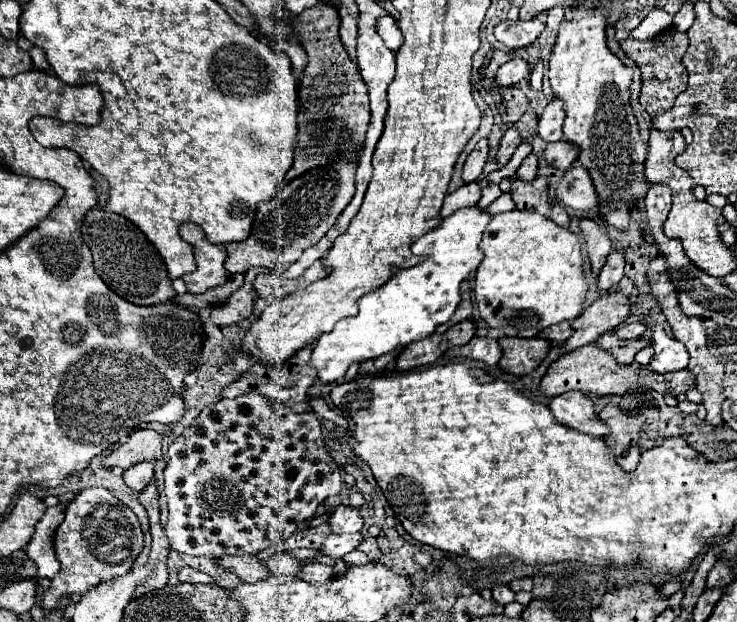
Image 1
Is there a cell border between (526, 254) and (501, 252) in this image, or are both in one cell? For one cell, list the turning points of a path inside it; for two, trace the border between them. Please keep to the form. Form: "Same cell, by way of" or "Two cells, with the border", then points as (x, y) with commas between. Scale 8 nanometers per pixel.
Same cell, by way of (515, 263)

